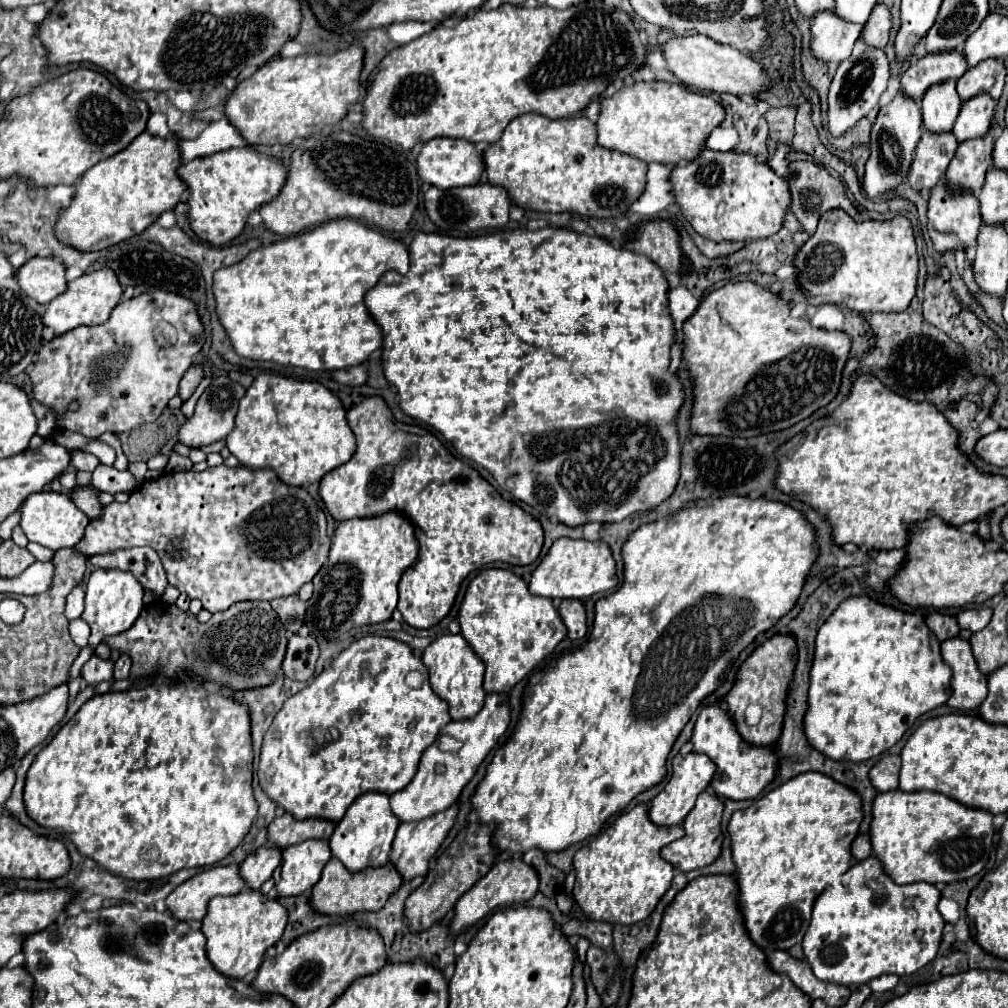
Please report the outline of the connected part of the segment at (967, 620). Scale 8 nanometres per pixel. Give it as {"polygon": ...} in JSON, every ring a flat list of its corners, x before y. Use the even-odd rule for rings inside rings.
{"polygon":[[980,608,980,610,960,610,956,614,956,620,958,620,958,626,962,630,970,630,970,632,978,632,982,628,986,628,986,624,990,622,992,618,992,610,990,608]]}

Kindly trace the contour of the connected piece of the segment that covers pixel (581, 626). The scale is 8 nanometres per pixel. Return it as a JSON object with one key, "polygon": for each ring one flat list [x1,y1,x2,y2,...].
{"polygon":[[564,598,558,606,558,614,568,628,566,636,570,640,578,640,578,638,586,636,586,612,584,612,584,604,580,600]]}

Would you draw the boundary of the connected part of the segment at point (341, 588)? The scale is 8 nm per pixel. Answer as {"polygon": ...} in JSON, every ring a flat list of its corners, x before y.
{"polygon":[[386,512,382,516,372,518,354,518,338,524,334,532,334,540,330,546,330,556,320,572,314,576,314,594,306,602,306,626,314,638,324,636,328,642,336,642,342,634,350,632,356,626,378,624,390,620,396,602,398,602,398,580,402,572,416,560,418,542,414,538,414,526,406,516,398,512]]}

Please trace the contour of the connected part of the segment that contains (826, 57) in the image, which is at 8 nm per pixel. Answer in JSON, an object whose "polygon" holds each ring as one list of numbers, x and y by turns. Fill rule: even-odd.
{"polygon":[[834,12,816,14,812,20,810,50,812,56,826,66,840,66,852,54,852,46,862,26,842,22]]}

